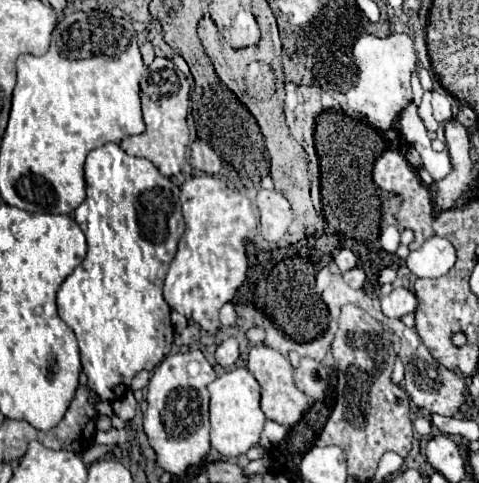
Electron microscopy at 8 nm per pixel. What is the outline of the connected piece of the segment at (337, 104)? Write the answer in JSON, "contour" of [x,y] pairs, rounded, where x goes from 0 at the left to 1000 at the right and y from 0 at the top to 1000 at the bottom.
{"contour":[[[595,170],[595,248],[608,280],[637,304],[643,321],[660,323],[656,269],[670,226],[716,226],[712,209],[678,193],[662,176],[620,176]]]}

